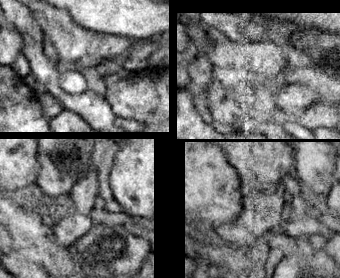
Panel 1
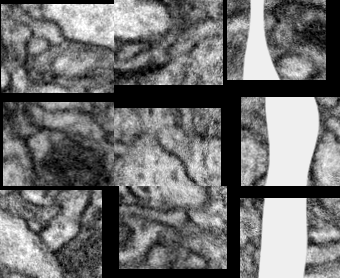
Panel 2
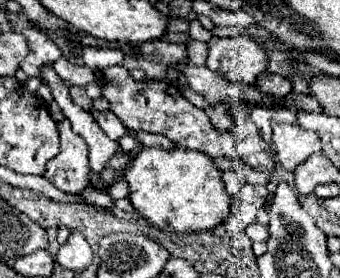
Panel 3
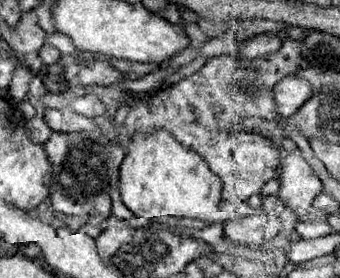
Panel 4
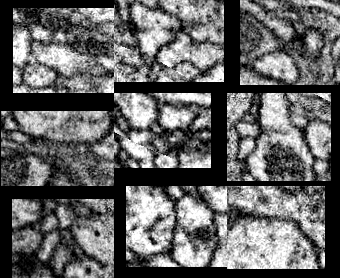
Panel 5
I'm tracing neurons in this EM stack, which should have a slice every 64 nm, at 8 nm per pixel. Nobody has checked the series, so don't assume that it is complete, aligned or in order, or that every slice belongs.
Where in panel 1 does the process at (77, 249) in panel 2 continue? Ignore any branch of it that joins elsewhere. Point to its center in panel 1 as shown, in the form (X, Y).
(103, 252)

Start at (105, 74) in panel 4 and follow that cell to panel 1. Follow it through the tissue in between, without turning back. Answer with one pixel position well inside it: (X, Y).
(72, 42)

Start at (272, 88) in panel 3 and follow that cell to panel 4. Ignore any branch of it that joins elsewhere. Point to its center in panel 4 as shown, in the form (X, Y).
(292, 93)

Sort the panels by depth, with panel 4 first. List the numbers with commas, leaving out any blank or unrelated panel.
4, 2, 1, 5, 3

